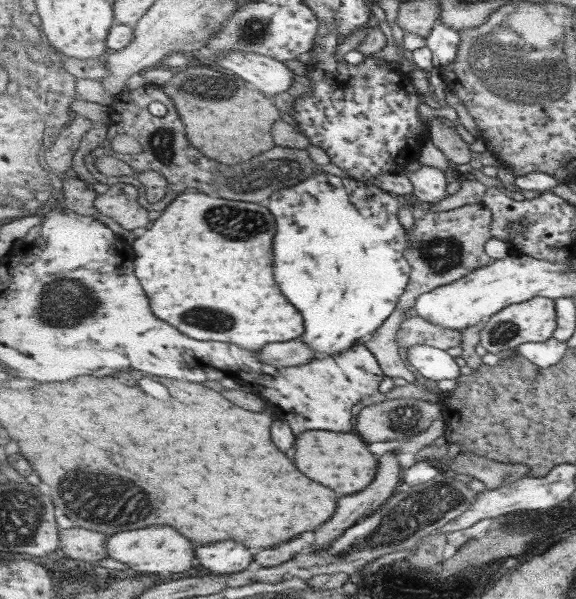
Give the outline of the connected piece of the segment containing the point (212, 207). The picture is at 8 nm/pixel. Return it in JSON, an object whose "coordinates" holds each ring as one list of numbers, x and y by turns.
{"coordinates":[[198,190,179,194,161,219,156,219,153,227,133,245,137,253,137,275,147,295,151,295,155,315,192,339,231,343,251,352,301,338,306,334,306,320,281,293,273,277,273,237,278,229,275,221,267,204,219,198]]}

